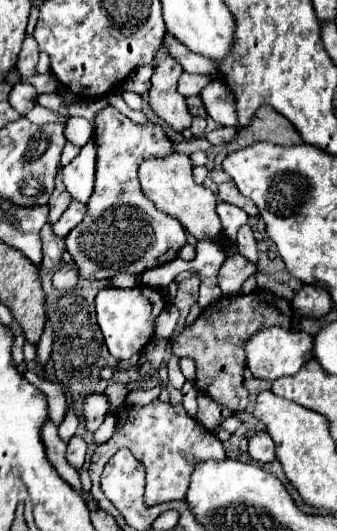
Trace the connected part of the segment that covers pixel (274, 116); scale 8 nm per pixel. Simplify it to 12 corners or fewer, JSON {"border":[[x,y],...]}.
{"border":[[263,105],[255,121],[217,155],[212,180],[231,179],[222,169],[224,158],[257,141],[299,145],[297,129]]}

